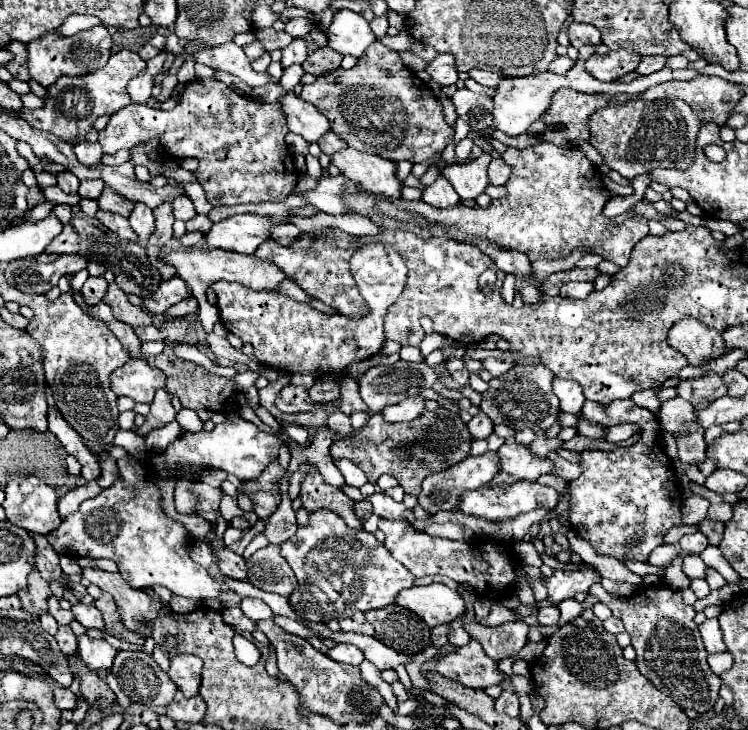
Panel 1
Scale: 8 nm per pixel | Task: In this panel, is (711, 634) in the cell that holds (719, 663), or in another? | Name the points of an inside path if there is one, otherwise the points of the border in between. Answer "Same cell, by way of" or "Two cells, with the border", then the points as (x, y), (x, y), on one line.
Two cells, with the border (709, 655), (715, 653), (725, 653), (725, 651), (727, 651)

